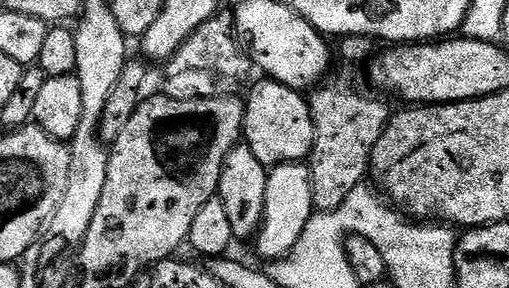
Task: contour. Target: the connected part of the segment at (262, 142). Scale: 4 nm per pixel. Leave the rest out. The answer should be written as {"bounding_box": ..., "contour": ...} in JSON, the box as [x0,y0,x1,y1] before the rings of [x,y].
{"bounding_box":[242,81,315,168],"contour":[[[262,81],[245,98],[242,141],[251,149],[253,156],[257,156],[257,160],[268,168],[310,159],[311,151],[315,149],[310,101],[300,91],[285,84]]]}

